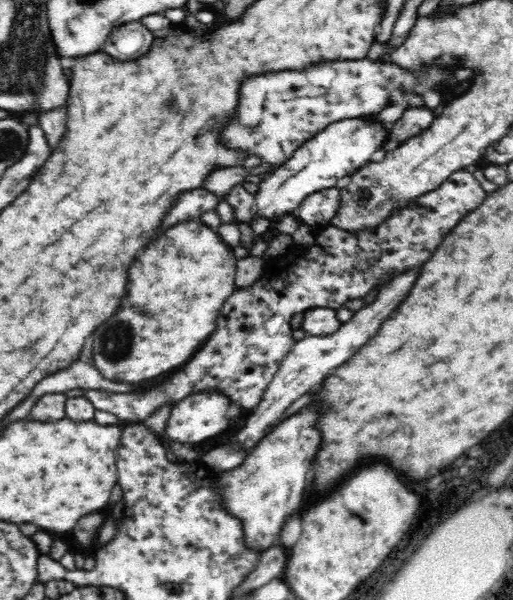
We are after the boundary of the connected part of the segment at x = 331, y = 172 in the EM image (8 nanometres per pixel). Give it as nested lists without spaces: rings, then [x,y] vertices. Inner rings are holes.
[[[355,117],[328,124],[325,130],[317,132],[313,138],[303,142],[284,166],[262,176],[258,191],[254,195],[243,189],[242,184],[235,185],[229,190],[225,200],[235,211],[234,224],[236,226],[241,222],[250,224],[257,217],[274,220],[284,214],[295,214],[299,205],[310,194],[335,187],[340,178],[359,171],[367,160],[372,162],[378,159],[387,138],[389,128],[373,119]]]

